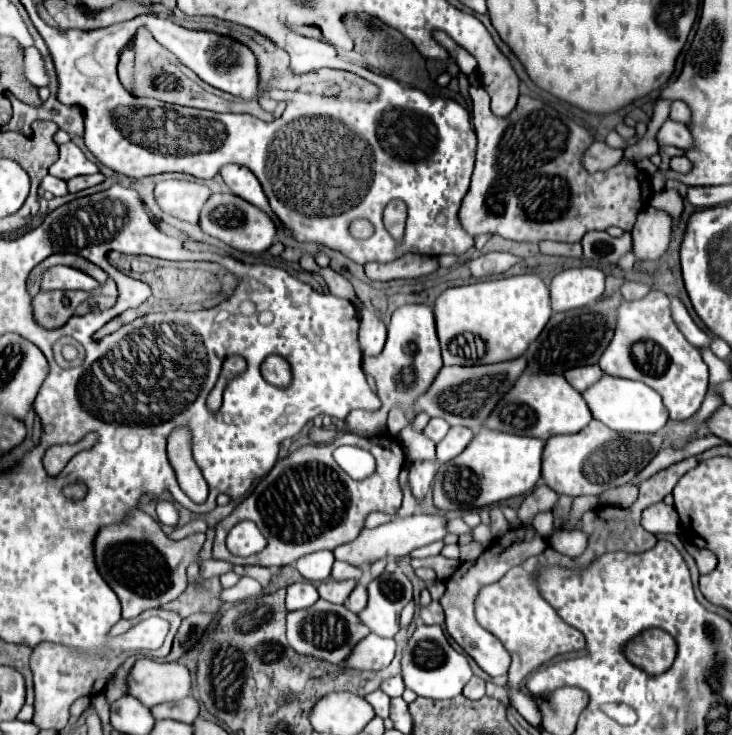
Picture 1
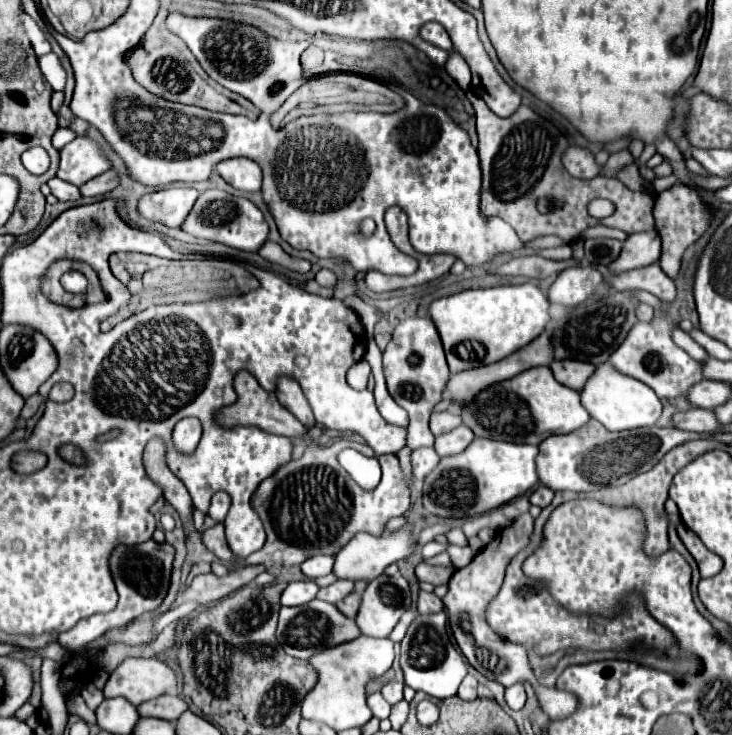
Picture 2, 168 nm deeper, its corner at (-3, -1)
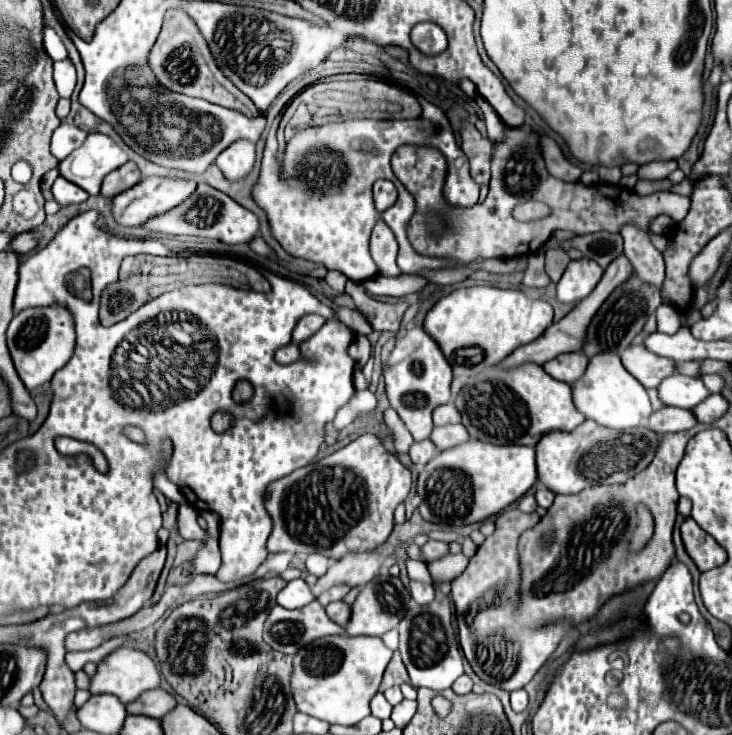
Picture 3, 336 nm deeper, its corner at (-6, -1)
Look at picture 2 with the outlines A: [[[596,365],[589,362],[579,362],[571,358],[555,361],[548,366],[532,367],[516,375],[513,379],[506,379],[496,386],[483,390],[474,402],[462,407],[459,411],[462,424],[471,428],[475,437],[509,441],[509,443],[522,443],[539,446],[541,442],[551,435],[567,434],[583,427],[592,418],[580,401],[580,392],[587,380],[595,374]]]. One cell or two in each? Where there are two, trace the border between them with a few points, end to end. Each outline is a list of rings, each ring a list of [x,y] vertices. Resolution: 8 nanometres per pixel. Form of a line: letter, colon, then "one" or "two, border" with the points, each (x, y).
A: two, border (549, 365), (552, 374), (560, 382), (579, 392)

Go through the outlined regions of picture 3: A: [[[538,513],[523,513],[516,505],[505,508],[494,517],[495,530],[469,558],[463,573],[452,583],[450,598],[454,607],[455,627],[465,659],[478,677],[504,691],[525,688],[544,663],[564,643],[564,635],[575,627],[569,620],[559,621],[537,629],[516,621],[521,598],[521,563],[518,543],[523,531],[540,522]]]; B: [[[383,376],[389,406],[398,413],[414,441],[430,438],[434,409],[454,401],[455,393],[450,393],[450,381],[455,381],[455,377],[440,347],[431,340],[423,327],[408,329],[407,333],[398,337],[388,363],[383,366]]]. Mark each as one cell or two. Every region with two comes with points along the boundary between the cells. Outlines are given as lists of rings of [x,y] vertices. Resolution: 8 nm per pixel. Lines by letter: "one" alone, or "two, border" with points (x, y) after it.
A: one
B: one

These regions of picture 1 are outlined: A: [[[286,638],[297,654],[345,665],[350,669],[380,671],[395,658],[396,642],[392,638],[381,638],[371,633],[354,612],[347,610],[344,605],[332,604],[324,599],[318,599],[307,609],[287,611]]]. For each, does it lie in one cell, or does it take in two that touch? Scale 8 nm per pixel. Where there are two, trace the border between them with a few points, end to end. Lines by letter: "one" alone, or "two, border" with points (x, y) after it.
A: two, border (371, 633), (368, 633), (351, 650), (343, 660), (343, 664)

